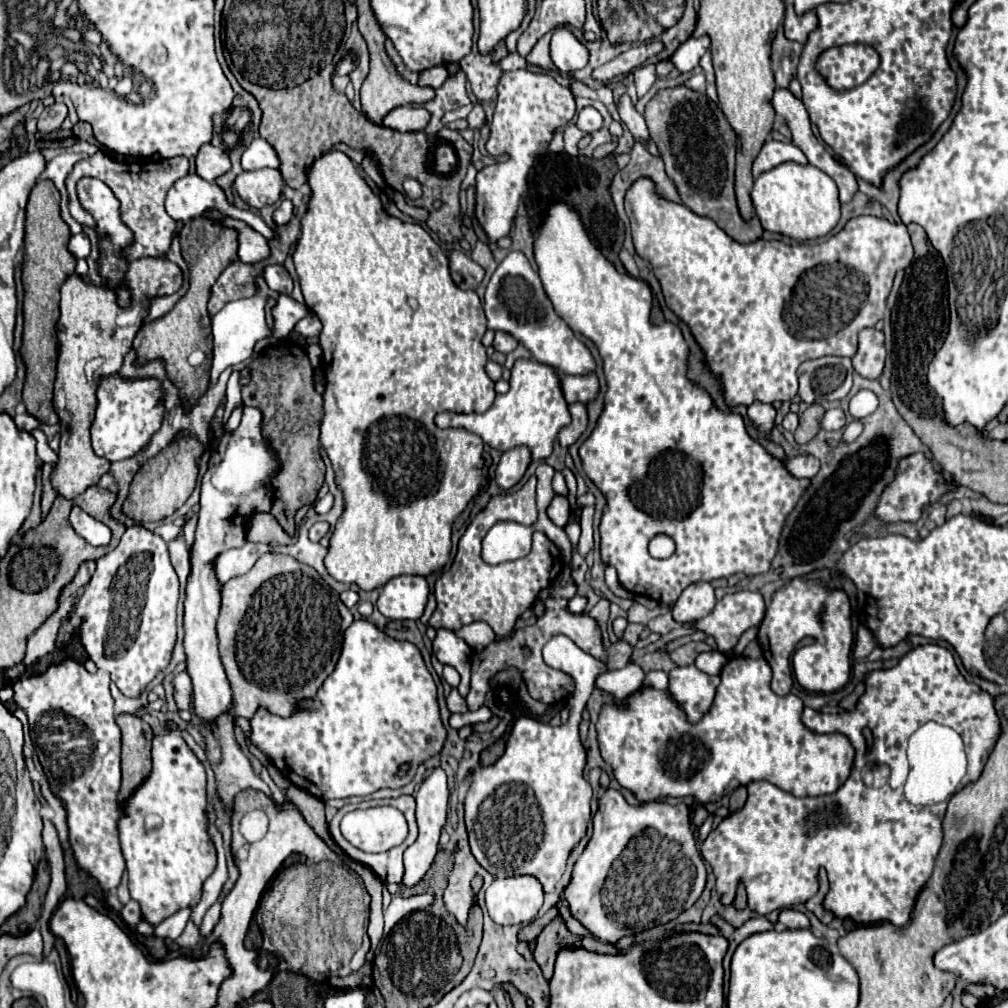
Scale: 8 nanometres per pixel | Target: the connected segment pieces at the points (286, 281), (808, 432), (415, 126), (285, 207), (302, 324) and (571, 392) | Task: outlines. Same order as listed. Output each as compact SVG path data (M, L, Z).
M267 266L265 272L265 282L273 292L283 292L283 294L291 294L293 290L293 278L289 276L289 272L285 270L285 266Z
M811 404L801 416L799 416L799 428L795 430L795 442L805 444L821 430L821 418L825 410L821 404Z
M407 104L407 106L393 108L383 118L383 126L403 130L403 132L417 132L417 130L423 130L427 126L429 118L431 118L431 114L423 106Z
M284 199L281 206L275 210L273 218L275 218L277 224L285 224L285 222L291 220L291 216L293 216L293 204L291 204L291 200Z
M307 314L303 320L299 320L299 324L295 326L295 332L299 332L301 336L309 338L309 336L319 336L321 332L321 322L315 314Z
M587 374L587 376L561 376L561 388L563 388L565 400L569 404L573 404L573 402L587 404L587 402L595 400L595 396L599 392L599 380L597 380L595 374Z

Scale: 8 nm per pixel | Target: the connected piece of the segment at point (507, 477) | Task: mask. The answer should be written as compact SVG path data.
M517 446L517 448L503 452L501 462L497 466L497 472L495 472L497 484L503 490L513 488L523 478L529 464L531 464L531 452L525 446Z

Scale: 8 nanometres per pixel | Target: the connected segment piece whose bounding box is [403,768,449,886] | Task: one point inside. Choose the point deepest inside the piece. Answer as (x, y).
(431, 797)

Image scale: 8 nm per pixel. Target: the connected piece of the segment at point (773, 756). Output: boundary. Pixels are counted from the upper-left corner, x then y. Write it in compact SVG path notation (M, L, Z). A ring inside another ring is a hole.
M739 656L729 660L721 670L721 684L717 688L713 706L697 724L689 724L685 720L683 710L667 696L665 690L639 688L635 694L625 698L625 706L619 706L619 702L615 702L601 708L599 720L595 724L601 756L607 764L613 766L617 782L623 788L631 790L641 802L653 802L667 796L693 796L699 798L701 804L707 804L721 800L739 784L747 786L753 780L767 780L793 796L833 794L851 774L855 748L851 746L849 738L839 732L811 732L801 722L801 698L793 694L775 696L769 688L769 682L771 668L763 658L753 660Z

